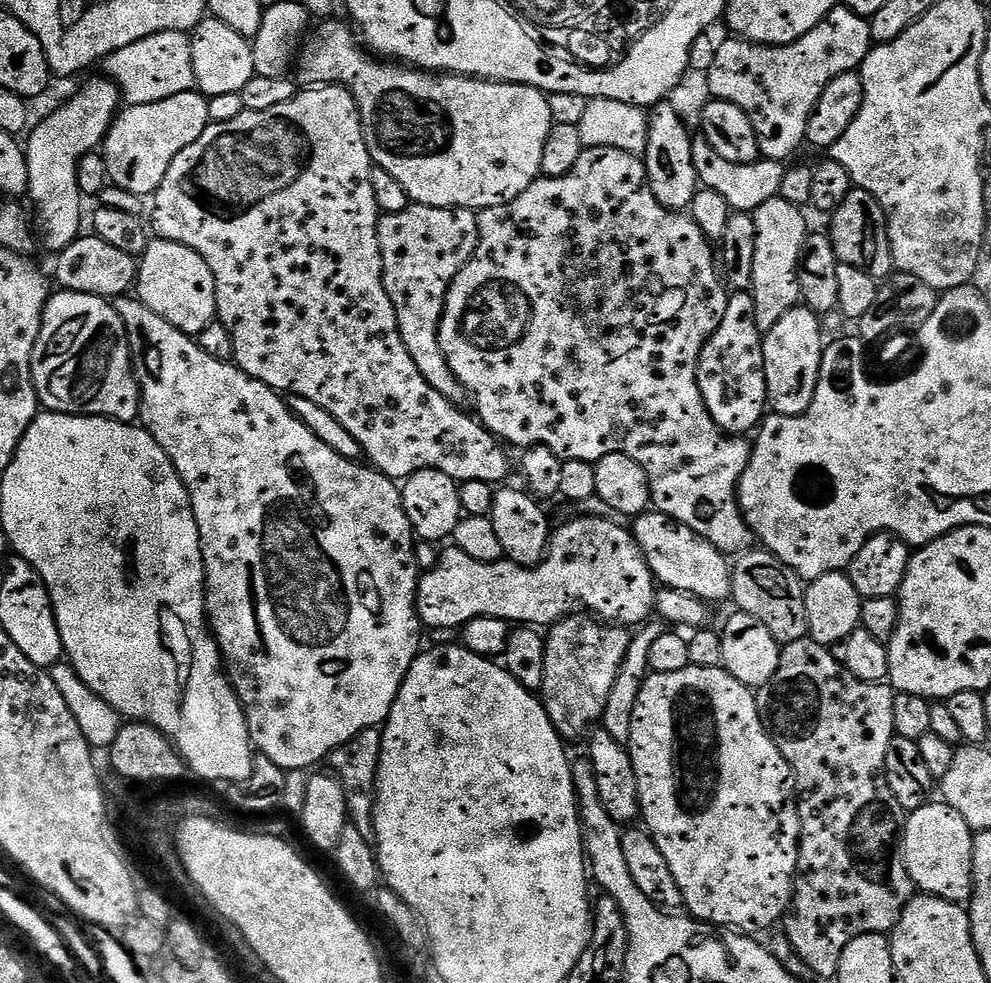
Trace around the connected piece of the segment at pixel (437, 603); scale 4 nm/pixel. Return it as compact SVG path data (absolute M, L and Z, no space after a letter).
M584 516L551 533L547 553L537 568L523 568L507 558L499 560L497 564L474 562L470 554L462 554L462 550L455 546L445 547L438 566L421 575L416 588L416 613L420 615L420 623L425 629L460 630L474 618L483 616L507 620L512 626L553 626L573 614L583 612L595 614L601 621L613 626L633 626L656 612L657 591L658 581L631 531L625 525L623 528L600 516Z

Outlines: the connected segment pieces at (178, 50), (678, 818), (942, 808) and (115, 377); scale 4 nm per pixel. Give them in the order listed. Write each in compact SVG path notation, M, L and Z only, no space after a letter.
M163 31L131 43L108 56L104 67L107 77L120 89L123 101L129 107L165 101L176 94L193 91L196 85L191 37L180 31Z
M689 666L689 667L686 667L686 668L683 668L683 669L682 669L682 670L678 670L678 671L677 671L677 672L675 672L675 673L674 673L674 674L658 674L658 673L657 673L657 672L652 672L652 673L651 673L651 674L650 674L650 675L649 675L649 676L648 676L648 677L646 677L646 678L645 678L645 679L644 679L644 685L643 685L643 686L642 686L642 690L641 690L641 691L640 691L640 693L639 693L639 694L638 694L638 702L637 702L637 703L636 703L636 705L635 705L635 706L634 706L634 722L633 722L633 723L632 723L632 729L631 729L631 730L630 730L630 738L629 738L629 739L628 739L628 742L627 742L627 745L626 745L626 747L627 747L627 749L628 749L628 753L630 753L630 754L631 754L631 756L632 756L632 761L633 761L633 762L634 762L634 774L638 774L638 794L639 794L639 795L640 795L640 816L641 816L641 817L642 817L642 821L643 821L643 820L644 820L644 824L645 824L645 825L644 825L644 824L643 824L643 827L644 827L644 828L645 828L645 829L647 829L647 831L648 831L648 832L649 832L649 833L651 833L651 838L652 838L652 841L653 841L653 842L654 842L654 843L655 843L655 844L656 844L656 845L657 845L657 846L658 846L658 850L662 850L662 858L666 858L666 866L670 866L670 874L674 874L674 882L678 882L678 886L679 886L679 887L680 887L680 893L681 893L681 894L682 894L682 898L683 898L683 899L684 899L684 902L683 902L683 907L684 907L684 908L685 908L685 909L686 909L686 912L687 912L687 915L689 915L689 916L691 916L691 917L692 917L692 919L694 919L694 920L703 920L703 921L704 921L704 923L705 923L705 924L714 924L714 925L716 925L716 927L717 927L717 928L726 928L726 929L729 929L729 930L735 930L735 931L737 931L737 932L742 932L742 933L745 933L745 934L760 934L760 933L756 933L756 932L764 932L764 931L766 931L766 930L767 930L767 928L770 928L770 929L769 929L769 930L772 930L772 929L775 929L775 928L776 928L776 927L777 927L777 925L779 925L779 924L780 924L780 923L781 923L781 921L783 921L783 919L784 919L784 917L785 917L785 915L786 915L786 913L787 913L787 912L788 912L788 911L789 911L789 908L790 908L790 905L791 905L791 903L792 903L792 894L793 894L793 891L794 891L794 889L795 889L795 886L796 886L796 878L797 878L797 875L798 875L798 873L797 873L797 870L796 870L796 867L797 867L797 866L798 866L798 858L799 858L799 857L800 857L800 809L799 809L799 807L798 807L798 804L797 804L797 801L796 801L796 800L795 800L795 799L794 799L794 797L795 797L795 796L796 796L796 777L795 777L795 776L793 776L793 775L792 775L792 767L791 767L791 766L789 766L789 765L788 765L788 763L787 763L787 762L786 762L786 758L782 758L782 754L781 754L781 753L780 753L780 751L779 751L779 750L778 750L778 746L777 746L777 745L776 745L776 744L775 744L775 742L774 742L774 741L772 741L772 738L771 738L771 735L770 735L770 732L769 732L769 729L768 729L768 728L767 728L767 727L766 727L766 720L765 720L765 717L764 717L764 720L763 720L763 718L762 718L762 717L760 717L760 708L759 708L759 706L758 706L758 705L756 705L756 696L757 696L757 693L756 693L756 692L755 692L755 691L753 691L753 689L751 689L751 688L747 688L747 687L746 687L746 686L745 686L745 684L743 684L743 683L742 683L742 682L738 682L738 678L734 678L734 677L733 677L733 676L732 676L732 675L730 675L730 674L729 674L729 673L728 673L728 672L727 672L727 671L726 671L726 670L725 670L725 669L724 669L724 668L723 668L723 666L721 666L721 667L718 667L718 668L694 668L694 667L691 667L691 666Z
M929 802L907 817L904 826L904 861L913 885L921 893L963 905L972 898L972 828L949 804Z
M56 290L44 307L38 342L32 355L32 381L41 409L60 412L63 416L105 416L131 424L140 415L140 384L132 367L126 326L116 312L115 303L102 296Z

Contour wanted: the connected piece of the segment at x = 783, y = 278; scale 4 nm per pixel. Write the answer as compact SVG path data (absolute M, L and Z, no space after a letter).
M779 198L758 206L758 210L754 213L756 241L754 242L754 282L751 293L756 303L756 321L761 333L768 333L774 326L778 326L782 316L801 303L798 282L800 255L804 249L804 241L810 235L804 215L801 209Z

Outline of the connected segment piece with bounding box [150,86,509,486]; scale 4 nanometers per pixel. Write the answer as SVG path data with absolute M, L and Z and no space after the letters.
M312 86L307 90L297 91L296 97L290 102L282 102L282 106L274 106L274 110L244 112L238 118L234 118L234 122L222 122L221 124L209 123L208 129L200 135L198 142L186 146L186 150L182 150L182 154L178 154L178 158L174 158L174 162L170 162L170 170L166 170L166 178L162 178L162 186L154 194L156 209L152 212L152 224L150 220L150 228L159 239L178 242L182 246L190 246L190 250L202 254L206 266L210 266L210 274L214 274L214 286L216 287L216 314L218 322L222 326L226 326L226 330L230 330L230 338L234 338L234 354L232 355L232 360L236 367L242 369L250 378L254 378L258 382L270 386L276 392L287 394L288 396L310 398L310 402L314 402L314 406L322 406L322 410L330 410L330 414L334 414L334 418L338 418L338 422L342 422L342 426L346 426L346 430L350 430L350 434L354 434L354 438L358 438L358 442L364 447L365 457L367 457L371 467L375 468L376 471L382 473L383 476L387 476L388 479L393 482L403 482L418 470L426 470L429 468L430 470L442 470L442 474L450 474L450 478L454 478L458 482L486 482L493 486L499 485L501 482L504 482L499 482L499 480L504 480L508 476L509 449L505 447L501 441L497 440L496 437L480 423L475 415L469 414L469 416L467 416L467 414L460 409L460 406L457 406L453 401L448 400L442 394L438 394L438 390L434 390L434 386L430 386L430 382L426 382L426 378L422 378L418 366L414 366L414 358L410 358L410 354L402 342L402 334L398 326L396 311L390 302L390 294L386 294L386 290L384 289L384 267L382 266L382 254L380 253L380 218L382 213L380 209L376 207L376 199L374 198L374 182L372 181L373 167L372 155L366 146L362 118L358 114L358 106L354 102L352 95L349 94L347 88L339 86Z

